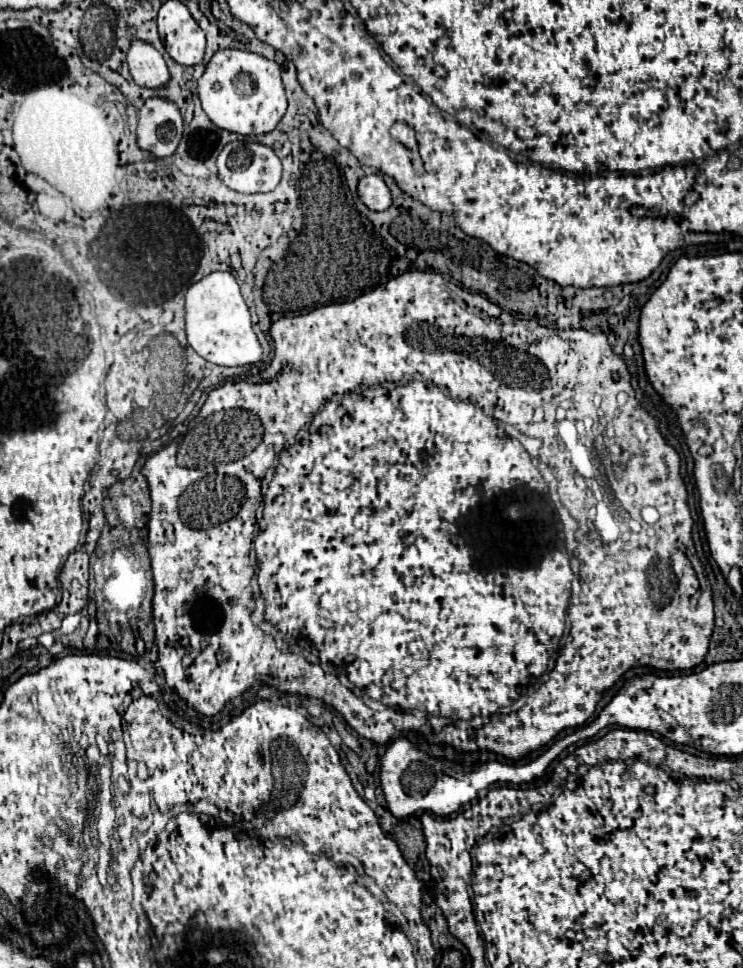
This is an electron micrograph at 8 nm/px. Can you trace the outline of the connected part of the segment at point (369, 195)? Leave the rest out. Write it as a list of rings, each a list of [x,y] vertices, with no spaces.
[[[378,174],[364,176],[364,178],[358,182],[358,196],[360,196],[360,200],[362,200],[370,210],[378,210],[378,212],[390,208],[390,204],[392,204],[390,190],[388,190],[388,186],[384,184],[384,180],[382,180]]]

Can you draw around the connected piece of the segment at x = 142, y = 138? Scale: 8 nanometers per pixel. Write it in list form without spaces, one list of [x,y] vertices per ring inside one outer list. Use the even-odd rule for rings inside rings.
[[[150,98],[138,112],[136,144],[140,150],[150,152],[154,158],[162,160],[176,152],[182,138],[182,116],[176,104]]]

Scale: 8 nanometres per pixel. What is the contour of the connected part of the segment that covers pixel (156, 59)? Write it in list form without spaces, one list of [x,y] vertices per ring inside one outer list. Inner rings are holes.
[[[132,42],[128,66],[134,82],[142,88],[164,88],[170,82],[170,70],[162,54],[148,42]]]

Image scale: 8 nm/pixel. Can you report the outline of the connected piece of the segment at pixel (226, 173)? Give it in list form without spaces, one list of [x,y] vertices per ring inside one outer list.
[[[236,140],[224,146],[222,154],[218,156],[218,176],[220,180],[236,192],[242,194],[258,194],[258,192],[270,192],[278,186],[282,174],[282,164],[272,148],[250,142],[250,140]]]

